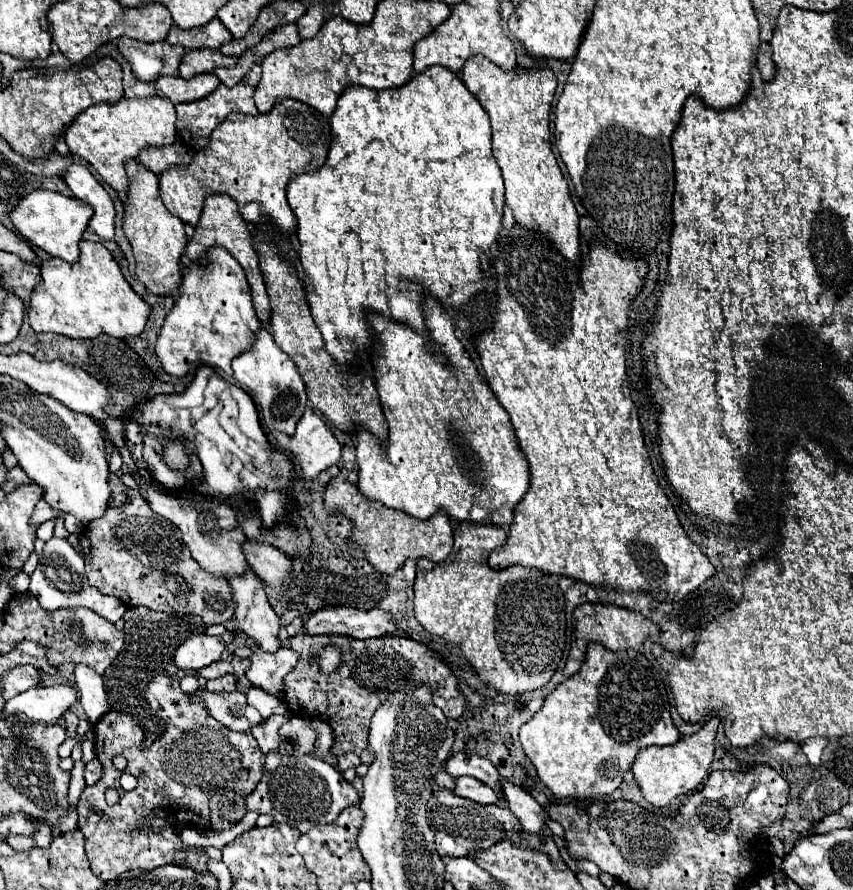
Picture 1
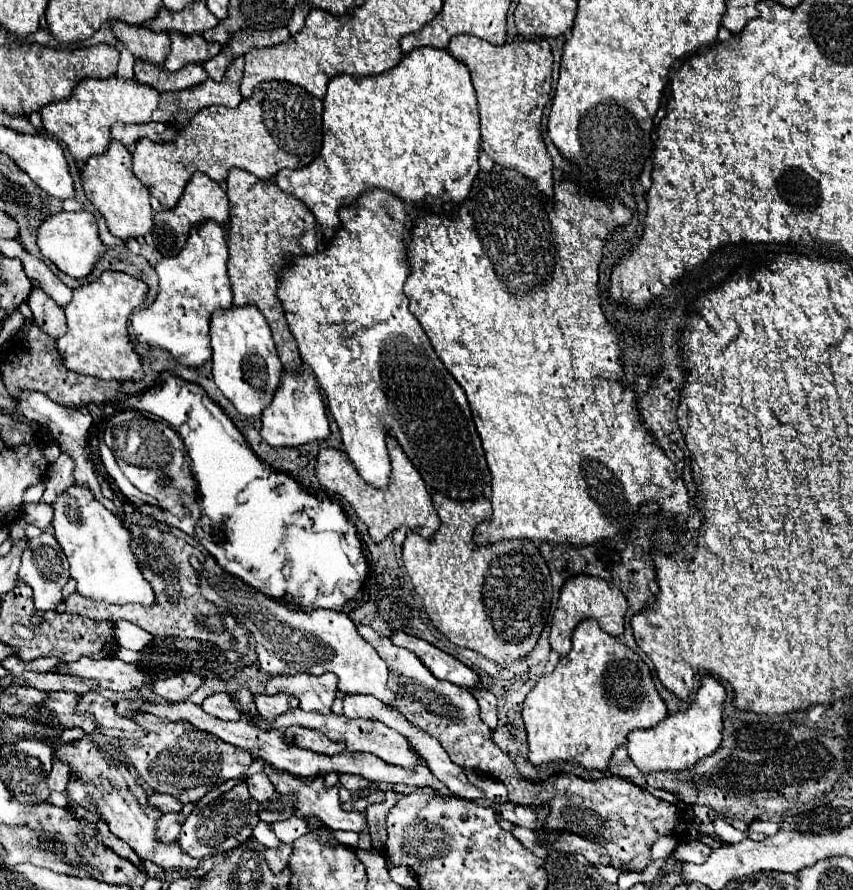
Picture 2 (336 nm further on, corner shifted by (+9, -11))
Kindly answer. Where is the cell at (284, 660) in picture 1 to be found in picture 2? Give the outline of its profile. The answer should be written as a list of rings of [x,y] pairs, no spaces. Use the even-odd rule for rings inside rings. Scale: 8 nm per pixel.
[[[255,694],[255,706],[259,710],[259,716],[263,716],[263,718],[275,718],[275,716],[295,708],[297,704],[299,704],[299,700],[295,696],[287,696],[287,694],[275,694],[275,696]]]

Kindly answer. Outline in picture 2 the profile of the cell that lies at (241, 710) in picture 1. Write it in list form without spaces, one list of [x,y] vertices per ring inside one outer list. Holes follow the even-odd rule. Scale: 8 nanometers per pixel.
[[[257,758],[263,762],[263,772],[269,776],[269,780],[275,784],[275,790],[279,794],[295,794],[295,808],[301,816],[317,816],[325,826],[329,826],[331,830],[351,830],[351,832],[363,832],[369,828],[369,822],[367,822],[367,816],[361,814],[361,812],[343,812],[341,810],[341,802],[339,802],[339,788],[337,786],[331,786],[331,788],[325,788],[325,780],[323,776],[315,776],[313,780],[301,780],[299,776],[295,774],[287,774],[287,772],[281,772],[277,768],[273,768],[267,760],[263,758]]]

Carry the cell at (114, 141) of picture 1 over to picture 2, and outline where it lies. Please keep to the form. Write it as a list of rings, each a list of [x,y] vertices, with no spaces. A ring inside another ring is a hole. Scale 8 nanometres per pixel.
[[[113,76],[109,80],[85,78],[75,86],[69,100],[47,104],[41,110],[41,118],[43,118],[45,130],[51,136],[55,136],[57,140],[65,142],[67,150],[71,152],[71,156],[77,162],[87,162],[91,156],[107,152],[107,146],[111,142],[111,126],[115,122],[119,122],[119,124],[147,124],[147,122],[151,122],[151,112],[157,108],[157,102],[159,102],[159,92],[155,88],[151,88],[151,86],[143,86],[143,84],[133,82],[133,80],[121,80],[117,76]]]

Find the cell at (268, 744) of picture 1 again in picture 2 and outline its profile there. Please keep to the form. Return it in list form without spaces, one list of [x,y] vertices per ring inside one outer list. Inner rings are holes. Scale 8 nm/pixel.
[[[263,772],[249,776],[247,778],[247,786],[249,786],[251,796],[257,802],[267,802],[267,800],[271,800],[275,796],[275,786],[271,784],[271,780]]]

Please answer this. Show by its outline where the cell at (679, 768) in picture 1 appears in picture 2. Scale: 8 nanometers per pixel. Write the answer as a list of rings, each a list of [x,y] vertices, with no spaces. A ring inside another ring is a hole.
[[[703,676],[701,688],[697,690],[695,700],[689,704],[685,712],[671,714],[655,728],[635,730],[627,736],[627,750],[633,764],[643,774],[691,770],[699,760],[711,756],[721,744],[723,702],[725,702],[725,688],[713,676]]]

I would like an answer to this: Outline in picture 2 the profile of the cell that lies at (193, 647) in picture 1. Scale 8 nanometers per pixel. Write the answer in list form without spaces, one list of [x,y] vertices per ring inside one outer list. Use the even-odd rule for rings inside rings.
[[[179,672],[179,674],[173,674],[165,680],[157,680],[153,684],[153,692],[157,696],[161,696],[163,700],[179,702],[179,700],[187,700],[187,696],[193,694],[201,684],[203,684],[203,678],[199,674]]]

